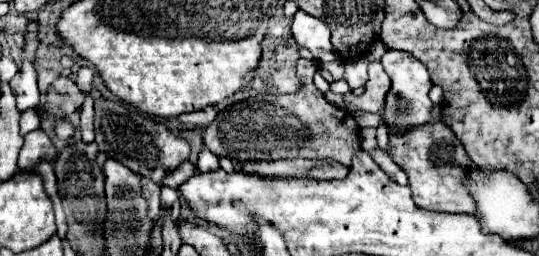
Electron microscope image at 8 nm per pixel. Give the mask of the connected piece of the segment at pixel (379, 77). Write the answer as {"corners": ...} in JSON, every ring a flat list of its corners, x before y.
{"corners":[[372,61,372,63,368,63,366,93,356,97,356,99,346,97,346,103,352,105,354,109,380,113,380,109,384,109,388,89,390,89,390,77,384,73,384,69,382,69,382,65,378,61]]}

